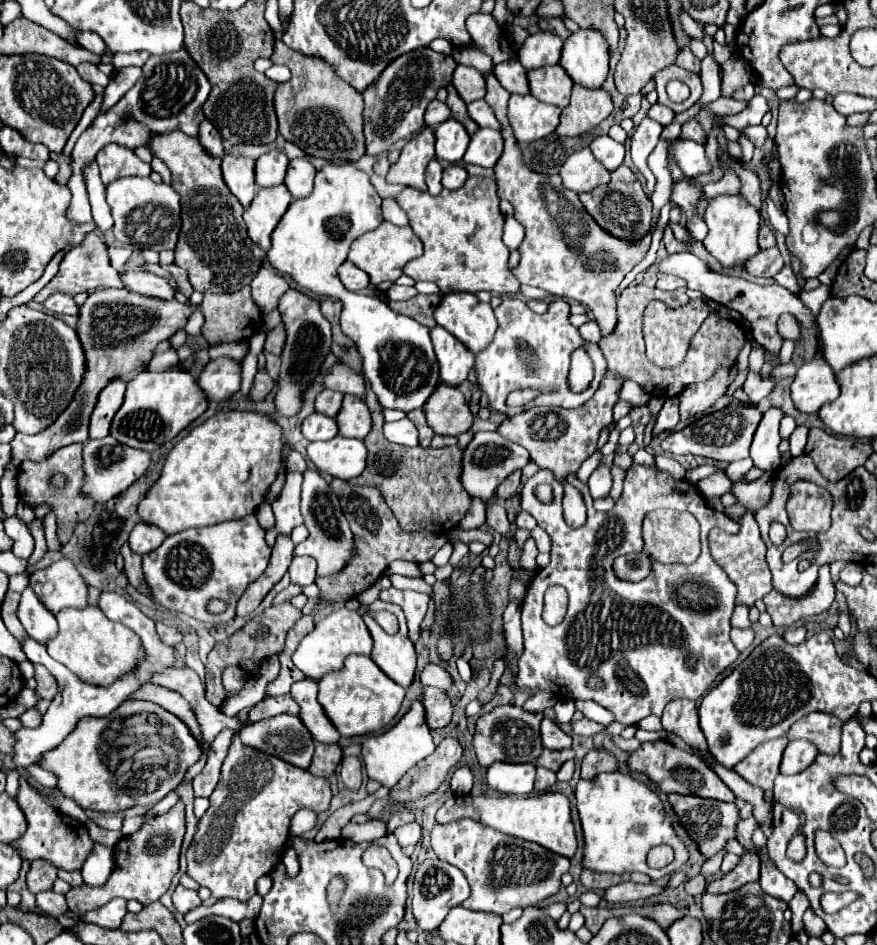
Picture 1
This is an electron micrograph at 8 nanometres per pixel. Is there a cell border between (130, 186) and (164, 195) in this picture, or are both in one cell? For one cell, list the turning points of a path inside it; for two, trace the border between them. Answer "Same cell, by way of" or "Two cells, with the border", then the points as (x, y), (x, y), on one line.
Same cell, by way of (147, 194)

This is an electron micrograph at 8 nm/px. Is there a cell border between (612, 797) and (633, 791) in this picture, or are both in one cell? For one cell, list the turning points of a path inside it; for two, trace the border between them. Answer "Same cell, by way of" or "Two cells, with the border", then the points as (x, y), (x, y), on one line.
Same cell, by way of (622, 797)

